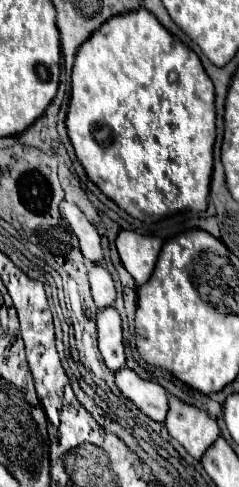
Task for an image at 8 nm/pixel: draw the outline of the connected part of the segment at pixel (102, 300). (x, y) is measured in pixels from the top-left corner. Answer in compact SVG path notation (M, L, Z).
M90 263L88 281L90 281L92 297L94 297L94 303L98 305L98 309L114 305L114 299L116 299L114 281L112 281L112 275L102 265L92 265Z

